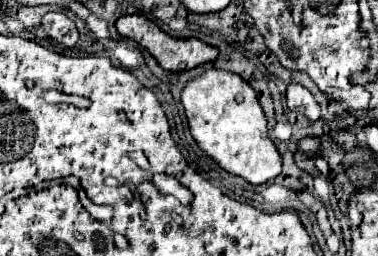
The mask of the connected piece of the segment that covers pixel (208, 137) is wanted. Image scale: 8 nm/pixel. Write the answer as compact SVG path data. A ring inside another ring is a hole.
M211 68L185 84L181 104L197 146L223 170L241 176L251 184L265 184L281 174L281 156L267 136L267 120L257 94L241 76Z

